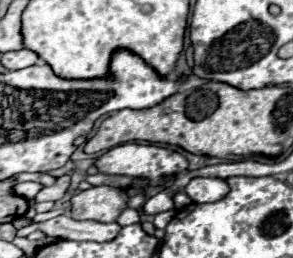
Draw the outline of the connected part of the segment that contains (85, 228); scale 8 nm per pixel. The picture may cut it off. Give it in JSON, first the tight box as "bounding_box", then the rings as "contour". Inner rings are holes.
{"bounding_box":[16,216,120,242],"contour":[[[56,216],[46,222],[30,222],[16,232],[16,236],[30,236],[32,232],[44,232],[52,238],[66,240],[94,240],[94,242],[110,242],[120,232],[120,224],[110,222],[74,222],[70,216]]]}

